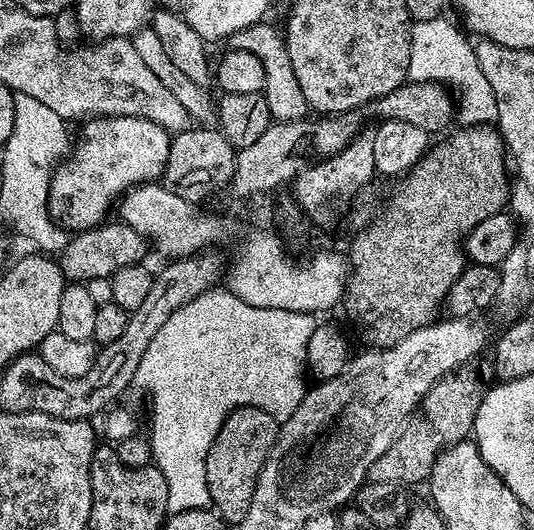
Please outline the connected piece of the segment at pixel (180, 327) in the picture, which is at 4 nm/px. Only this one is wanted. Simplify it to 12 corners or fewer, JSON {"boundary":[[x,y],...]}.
{"boundary":[[226,288],[168,319],[137,367],[168,514],[211,505],[205,459],[242,405],[280,423],[312,314]]}

